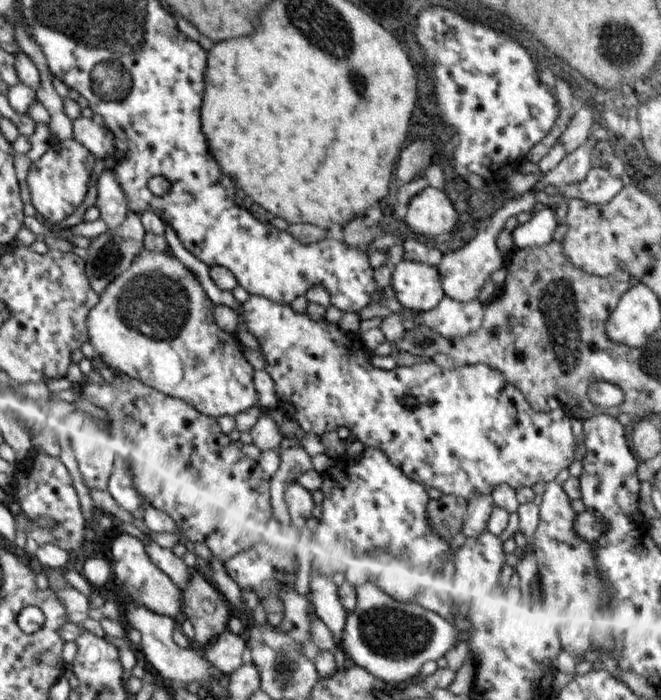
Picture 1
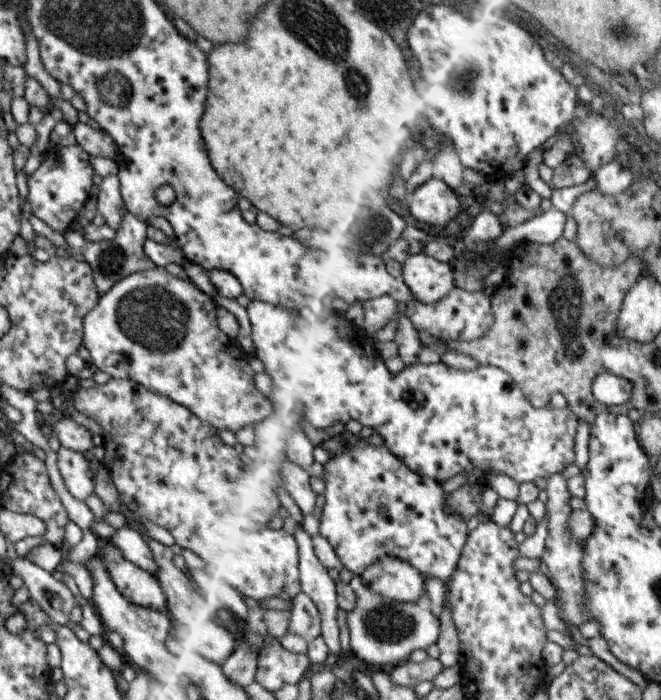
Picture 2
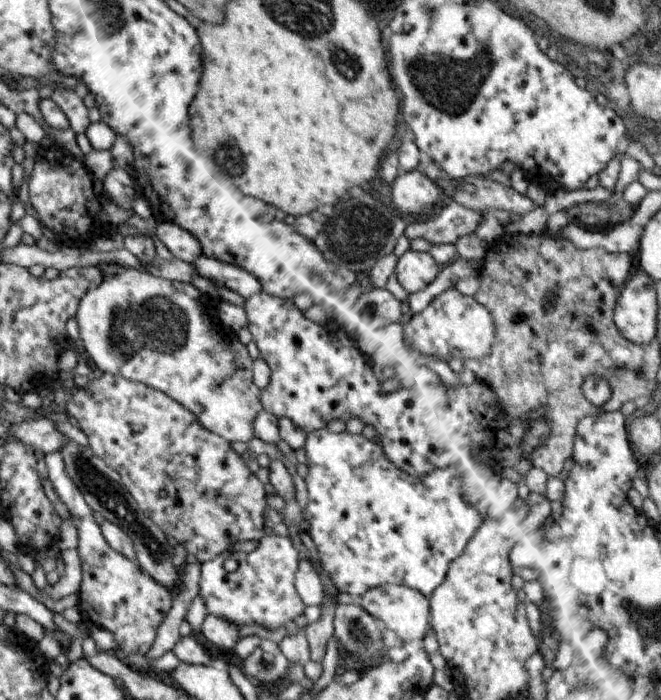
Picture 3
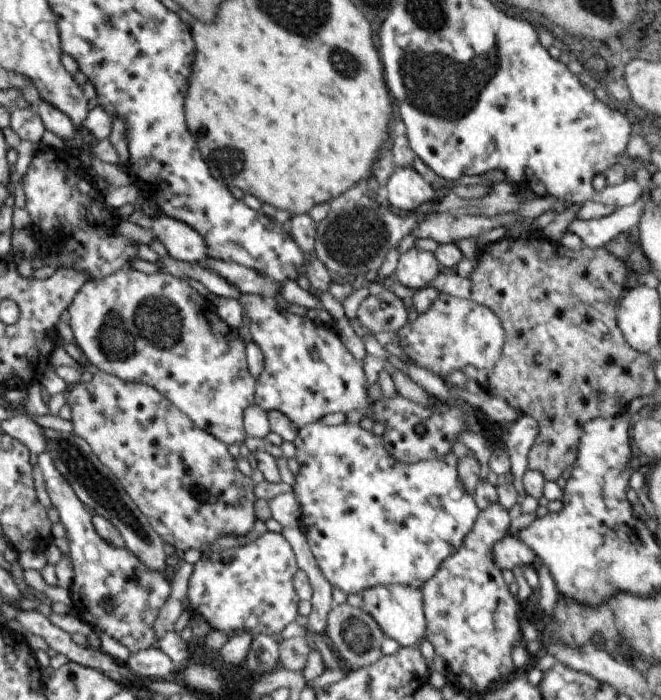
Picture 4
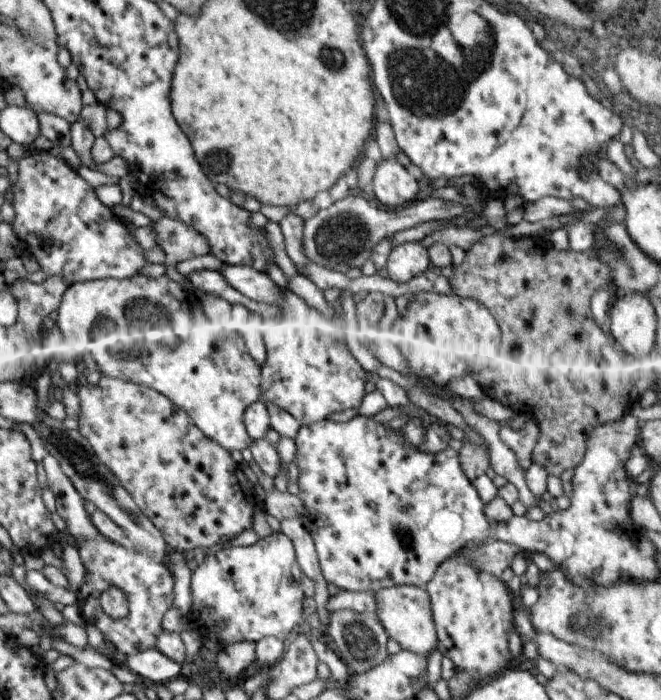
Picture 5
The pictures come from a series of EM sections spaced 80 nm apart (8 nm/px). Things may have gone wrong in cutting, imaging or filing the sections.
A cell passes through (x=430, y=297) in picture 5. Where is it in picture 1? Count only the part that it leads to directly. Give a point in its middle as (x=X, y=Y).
(x=450, y=319)

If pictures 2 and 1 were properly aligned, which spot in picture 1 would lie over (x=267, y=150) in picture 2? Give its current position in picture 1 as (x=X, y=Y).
(x=263, y=142)

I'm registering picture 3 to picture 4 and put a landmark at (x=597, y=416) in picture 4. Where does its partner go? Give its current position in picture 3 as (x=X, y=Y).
(x=594, y=412)

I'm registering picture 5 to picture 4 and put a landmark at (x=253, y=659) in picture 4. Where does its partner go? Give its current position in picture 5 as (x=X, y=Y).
(x=260, y=659)

